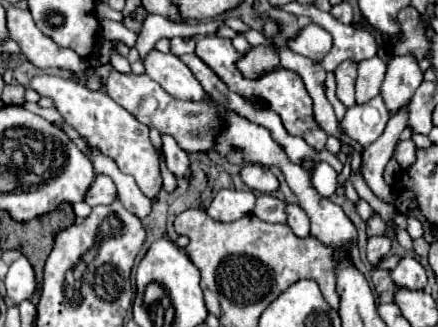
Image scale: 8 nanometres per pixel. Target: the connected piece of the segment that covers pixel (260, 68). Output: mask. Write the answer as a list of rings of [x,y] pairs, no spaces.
[[[253,47],[253,51],[249,51],[239,63],[237,63],[239,71],[245,75],[245,77],[259,77],[275,67],[279,67],[279,59],[277,55],[273,53],[271,47]]]

